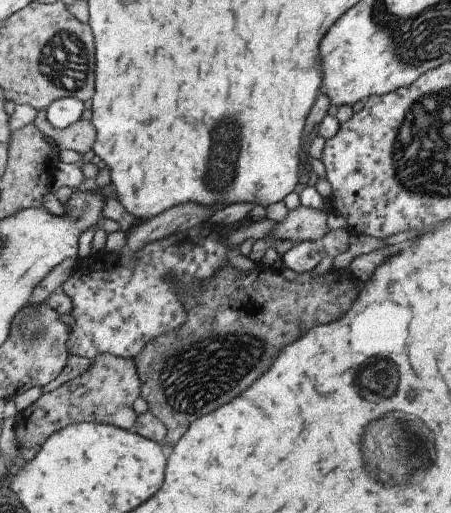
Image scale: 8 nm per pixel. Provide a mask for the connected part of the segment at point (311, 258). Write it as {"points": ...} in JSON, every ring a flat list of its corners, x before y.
{"points":[[305,240,292,246,281,257,284,268,296,274,309,273,323,258,323,250,318,241]]}

